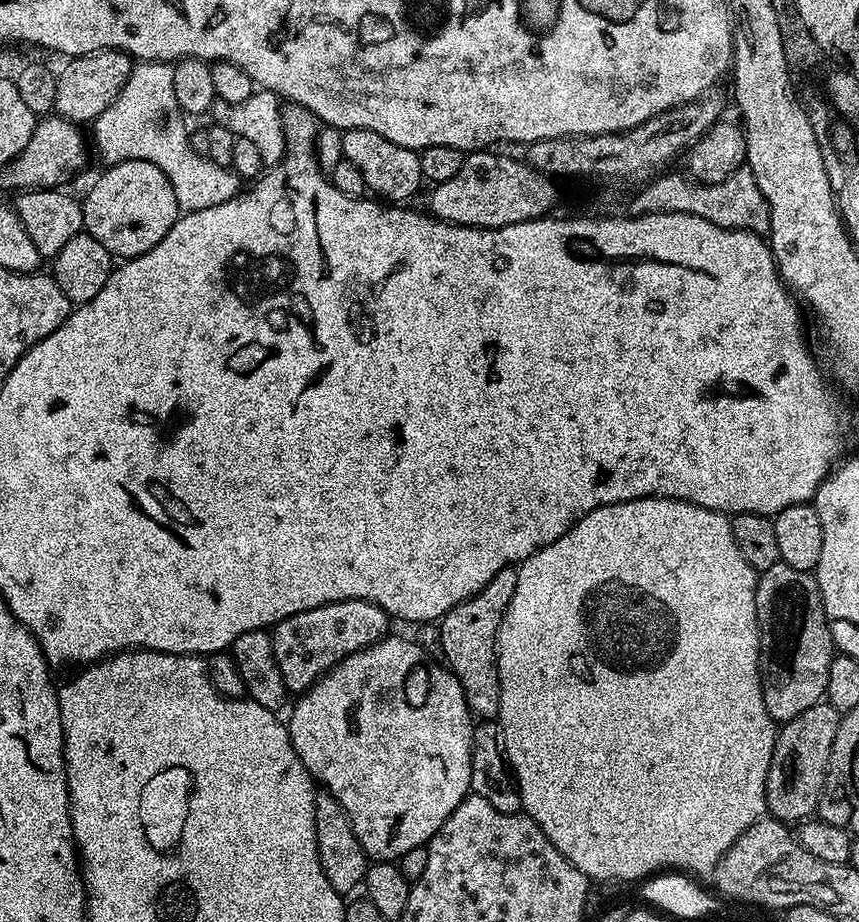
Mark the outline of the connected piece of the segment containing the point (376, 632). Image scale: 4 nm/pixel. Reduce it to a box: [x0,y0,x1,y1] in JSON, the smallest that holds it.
[270,600,389,693]

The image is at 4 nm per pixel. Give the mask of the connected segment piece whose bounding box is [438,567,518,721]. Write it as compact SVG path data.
M503 568L486 582L478 594L474 594L466 602L454 606L439 621L440 652L444 656L443 663L456 675L462 686L462 694L468 703L468 710L473 717L481 721L496 720L500 715L500 679L498 678L498 666L496 665L496 635L500 624L504 620L506 610L510 606L510 598L514 598L514 586L518 586L518 574L516 568Z

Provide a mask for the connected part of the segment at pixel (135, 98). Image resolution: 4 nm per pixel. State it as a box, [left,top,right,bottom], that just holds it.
[90,60,242,213]

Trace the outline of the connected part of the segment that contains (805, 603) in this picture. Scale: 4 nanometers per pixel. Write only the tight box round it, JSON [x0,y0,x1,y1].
[756,563,834,722]

